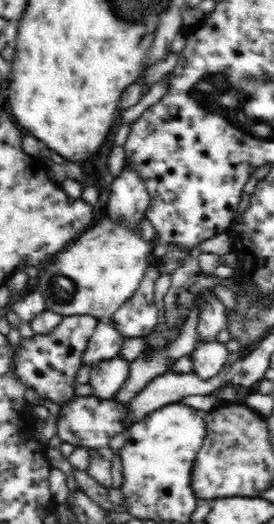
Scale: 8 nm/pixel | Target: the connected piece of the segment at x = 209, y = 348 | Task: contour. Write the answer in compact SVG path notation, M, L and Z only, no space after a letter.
M215 340L199 342L189 354L192 361L191 372L200 380L210 380L223 369L228 354L221 342Z

